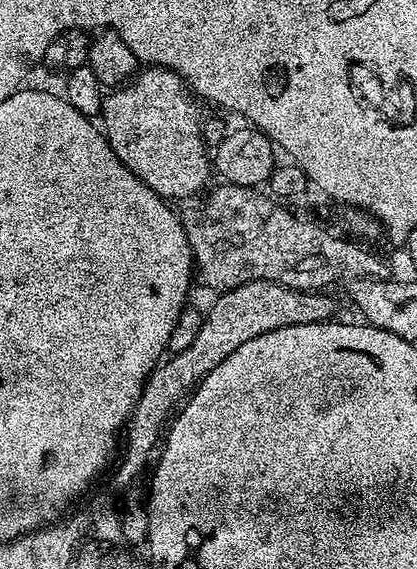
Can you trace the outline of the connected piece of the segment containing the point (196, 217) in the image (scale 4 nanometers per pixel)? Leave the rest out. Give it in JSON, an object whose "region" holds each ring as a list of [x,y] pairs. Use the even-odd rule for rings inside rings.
{"region":[[[219,184],[219,187],[208,189],[204,202],[196,201],[192,210],[182,211],[181,221],[187,239],[191,245],[193,255],[193,274],[203,286],[208,286],[214,292],[232,290],[241,284],[249,284],[253,280],[276,282],[294,290],[326,291],[327,286],[334,282],[350,284],[362,278],[388,277],[387,262],[379,254],[366,250],[364,243],[346,242],[338,238],[331,230],[310,222],[307,218],[298,218],[286,205],[266,193],[250,186],[228,186]]]}

